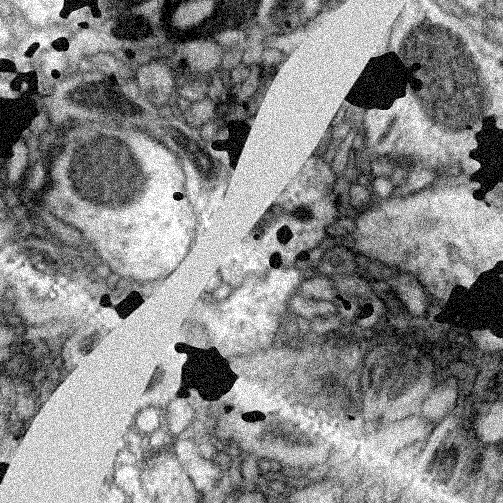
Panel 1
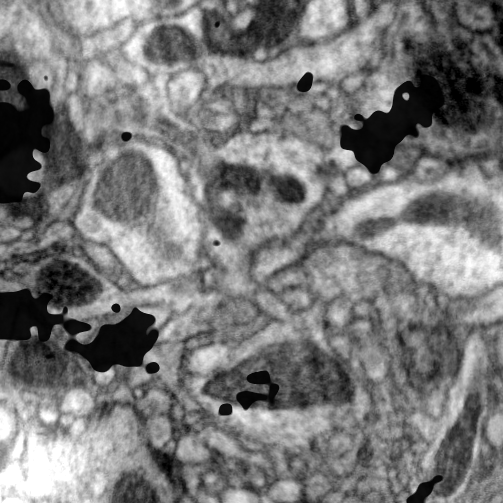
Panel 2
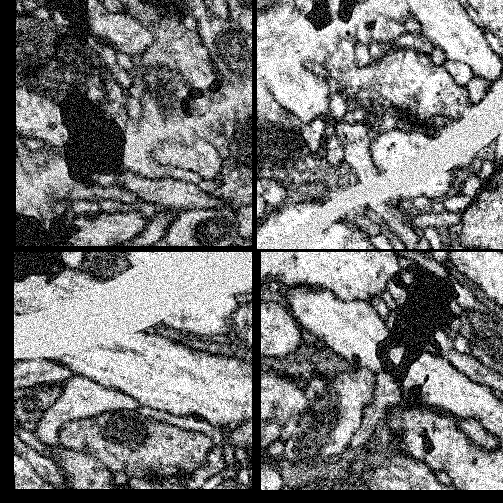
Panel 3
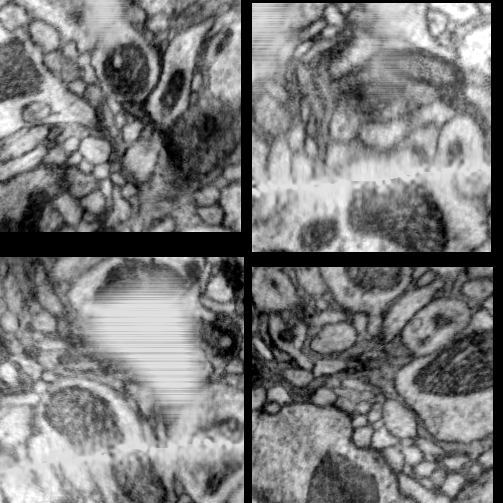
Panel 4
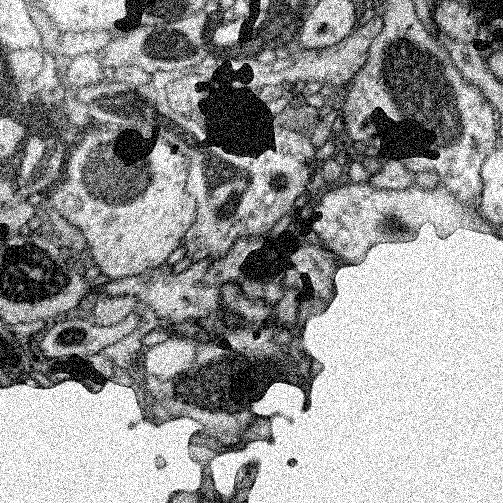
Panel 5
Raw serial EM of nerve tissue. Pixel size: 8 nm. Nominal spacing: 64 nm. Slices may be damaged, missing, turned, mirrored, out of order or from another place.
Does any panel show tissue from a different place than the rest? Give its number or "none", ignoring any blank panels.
3

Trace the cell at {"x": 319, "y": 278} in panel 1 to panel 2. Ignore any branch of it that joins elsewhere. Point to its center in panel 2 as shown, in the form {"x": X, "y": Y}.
{"x": 293, "y": 277}

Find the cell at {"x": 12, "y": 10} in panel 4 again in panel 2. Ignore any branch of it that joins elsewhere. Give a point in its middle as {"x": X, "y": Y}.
{"x": 299, "y": 299}

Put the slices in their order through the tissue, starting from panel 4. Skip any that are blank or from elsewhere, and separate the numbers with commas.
4, 2, 5, 1

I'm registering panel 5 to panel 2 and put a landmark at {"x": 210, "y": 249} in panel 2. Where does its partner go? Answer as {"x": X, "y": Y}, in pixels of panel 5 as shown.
{"x": 192, "y": 243}

